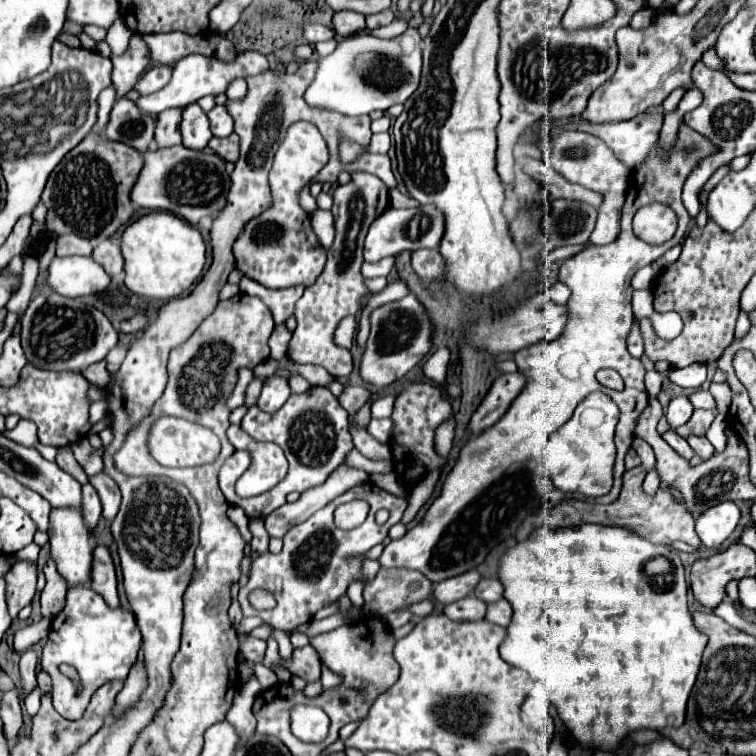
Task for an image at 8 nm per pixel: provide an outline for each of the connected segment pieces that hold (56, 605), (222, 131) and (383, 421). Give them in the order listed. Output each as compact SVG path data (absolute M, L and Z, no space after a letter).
M52 560L46 562L44 574L46 574L46 586L44 586L42 594L40 594L42 616L44 616L44 618L54 618L54 616L60 612L60 608L64 608L66 584L64 584L62 576L58 576L56 564L54 564Z
M214 106L210 112L208 112L208 118L210 118L210 126L212 126L212 134L214 136L228 136L234 132L234 120L232 116L226 112L224 106Z
M372 418L370 424L366 426L366 430L368 430L368 434L372 434L378 442L388 444L388 442L392 440L392 424L394 424L394 422L392 422L390 418L380 418L380 420Z

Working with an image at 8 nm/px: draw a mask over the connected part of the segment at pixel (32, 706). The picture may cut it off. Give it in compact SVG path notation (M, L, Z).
M34 688L32 692L27 696L24 700L24 708L30 716L37 714L40 709L40 698L42 692L40 692L40 688Z

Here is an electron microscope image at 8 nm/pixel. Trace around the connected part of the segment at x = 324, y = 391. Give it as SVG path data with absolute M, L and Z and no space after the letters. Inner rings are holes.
M314 386L304 394L292 394L276 414L266 414L266 412L262 414L256 406L248 408L246 416L242 418L242 430L258 442L274 442L282 446L286 458L290 460L288 476L272 490L252 498L238 498L234 494L234 482L238 480L240 472L248 470L250 466L250 453L246 450L238 450L224 462L218 476L220 490L226 502L232 506L240 506L250 520L266 518L272 510L280 508L286 502L286 496L290 492L306 492L318 484L324 484L324 480L344 462L344 456L354 446L352 436L348 432L348 412L340 406L336 396L328 388L320 388L320 386Z

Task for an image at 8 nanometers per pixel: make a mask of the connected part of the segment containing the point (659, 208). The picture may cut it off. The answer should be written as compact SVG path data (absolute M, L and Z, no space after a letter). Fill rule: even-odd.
M652 202L634 214L634 232L650 244L664 244L674 236L678 218L672 208L660 202Z

